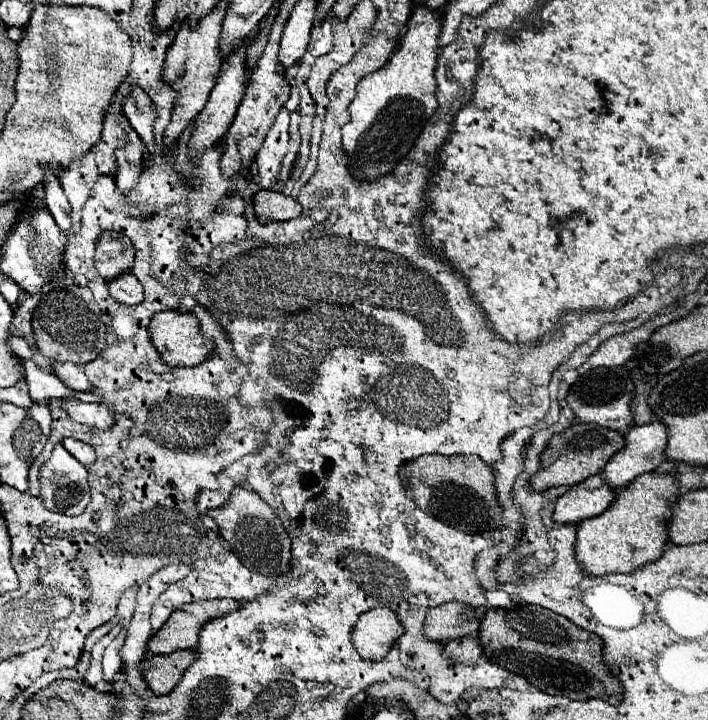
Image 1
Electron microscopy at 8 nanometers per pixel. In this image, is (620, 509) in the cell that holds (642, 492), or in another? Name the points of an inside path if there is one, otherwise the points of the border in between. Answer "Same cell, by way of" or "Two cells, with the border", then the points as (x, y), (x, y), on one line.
Same cell, by way of (634, 507)

